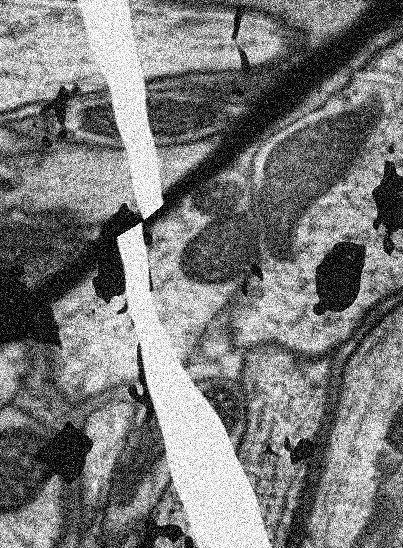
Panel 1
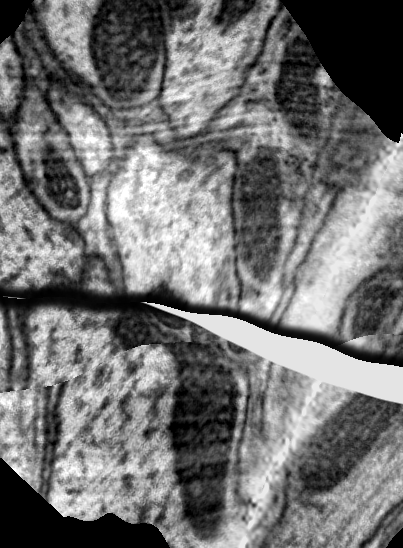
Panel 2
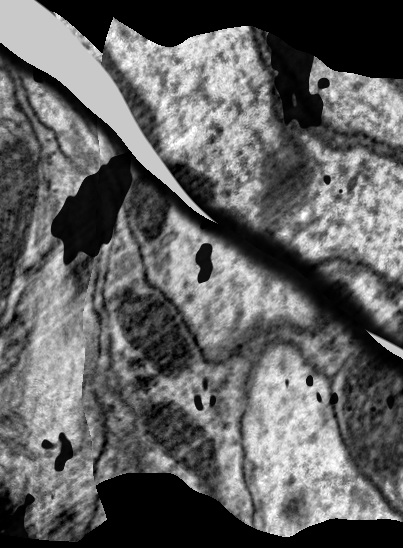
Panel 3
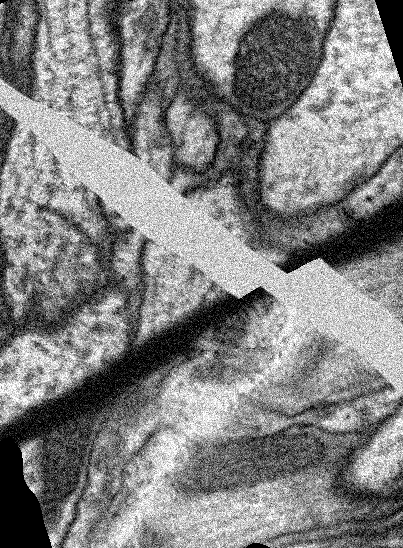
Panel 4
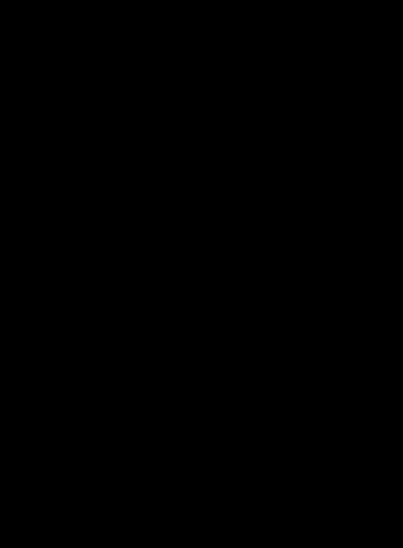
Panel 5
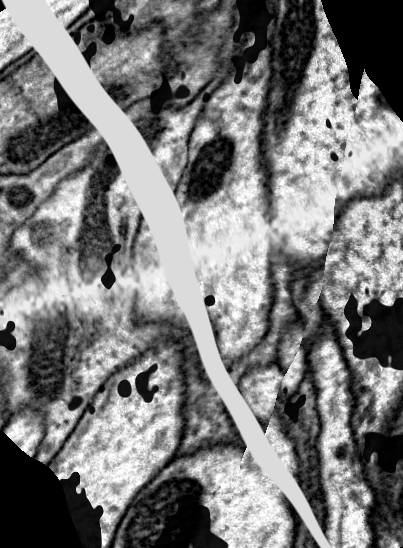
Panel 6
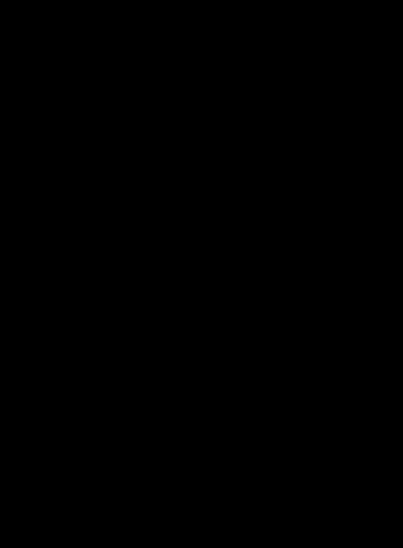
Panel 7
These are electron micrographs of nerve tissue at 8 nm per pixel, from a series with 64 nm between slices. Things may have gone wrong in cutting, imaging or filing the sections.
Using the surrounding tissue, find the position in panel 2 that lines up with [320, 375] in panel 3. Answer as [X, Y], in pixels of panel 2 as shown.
[159, 112]

